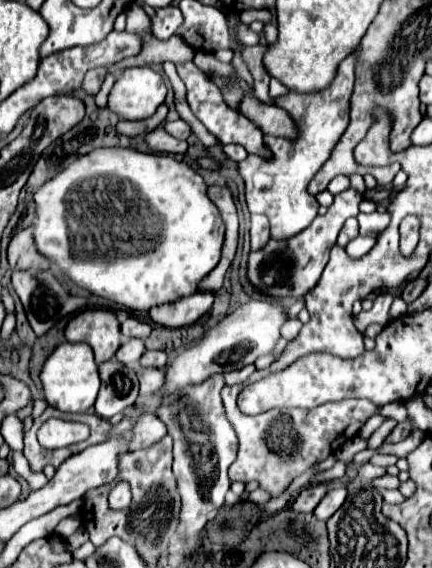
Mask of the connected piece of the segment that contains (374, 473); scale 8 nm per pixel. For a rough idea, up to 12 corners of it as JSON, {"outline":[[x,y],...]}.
{"outline":[[363,464],[357,477],[375,480],[385,476],[385,468]]}

